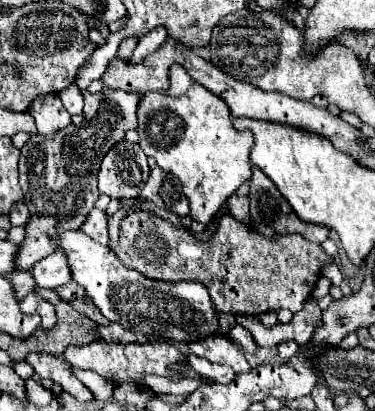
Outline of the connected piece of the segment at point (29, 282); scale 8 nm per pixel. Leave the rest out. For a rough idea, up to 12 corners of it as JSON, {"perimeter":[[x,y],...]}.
{"perimeter":[[30,272],[12,274],[16,300],[36,288]]}

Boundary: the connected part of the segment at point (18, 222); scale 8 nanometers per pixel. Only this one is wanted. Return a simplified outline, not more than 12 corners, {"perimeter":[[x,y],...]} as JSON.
{"perimeter":[[16,202],[10,212],[12,226],[26,226],[30,212],[24,202]]}

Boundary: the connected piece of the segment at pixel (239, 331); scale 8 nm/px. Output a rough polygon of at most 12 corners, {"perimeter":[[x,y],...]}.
{"perimeter":[[236,326],[228,332],[242,350],[256,352],[250,330]]}

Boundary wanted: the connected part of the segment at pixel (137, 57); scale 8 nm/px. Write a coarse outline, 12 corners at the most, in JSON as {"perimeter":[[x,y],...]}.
{"perimeter":[[164,28],[140,38],[130,62],[140,62],[166,42]]}

